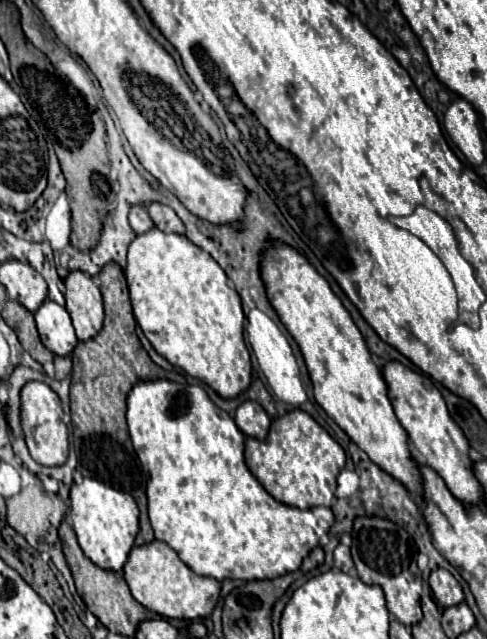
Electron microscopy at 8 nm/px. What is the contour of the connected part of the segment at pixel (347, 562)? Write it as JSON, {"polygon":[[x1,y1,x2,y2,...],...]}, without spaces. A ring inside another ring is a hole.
{"polygon":[[338,544,334,550,334,566,342,572,354,572,354,562,350,558,350,550,344,544]]}

